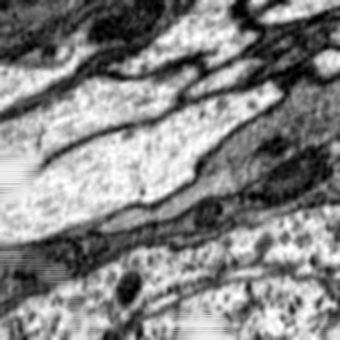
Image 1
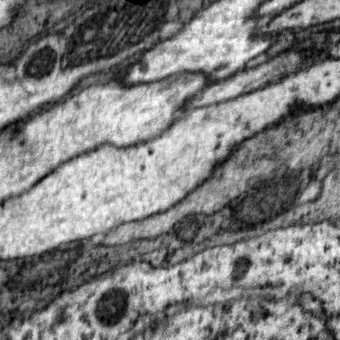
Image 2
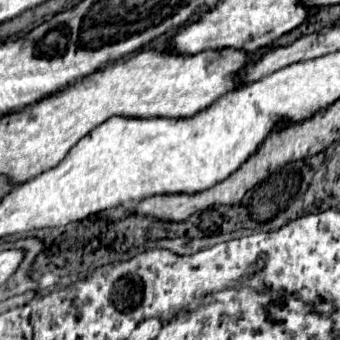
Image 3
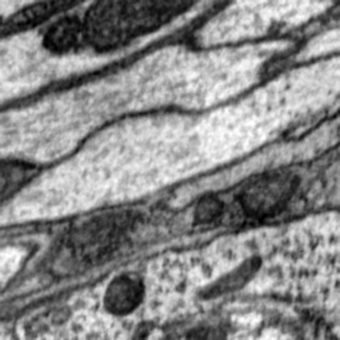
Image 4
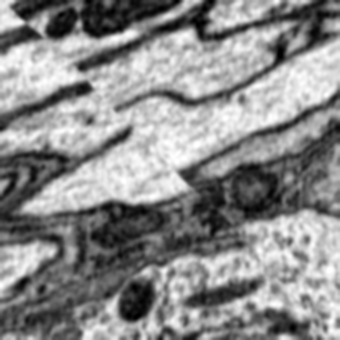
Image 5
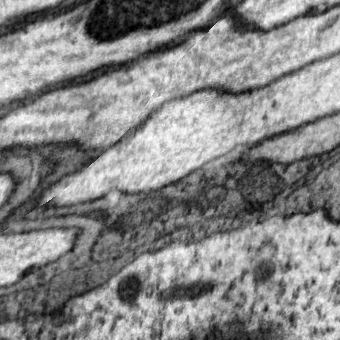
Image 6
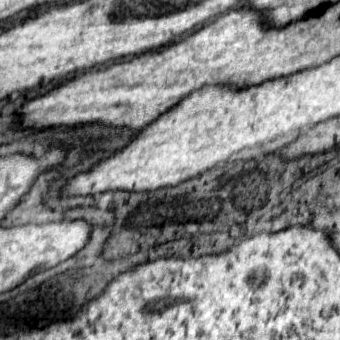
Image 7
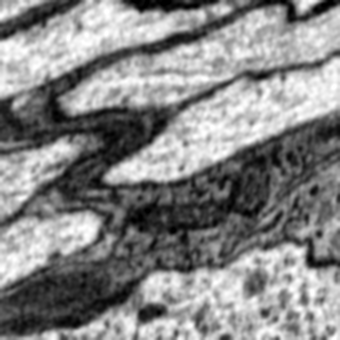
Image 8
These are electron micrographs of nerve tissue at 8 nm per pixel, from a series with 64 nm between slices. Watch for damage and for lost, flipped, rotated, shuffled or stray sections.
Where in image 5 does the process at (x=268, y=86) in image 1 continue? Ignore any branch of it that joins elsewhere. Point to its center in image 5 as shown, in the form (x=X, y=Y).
(x=156, y=137)

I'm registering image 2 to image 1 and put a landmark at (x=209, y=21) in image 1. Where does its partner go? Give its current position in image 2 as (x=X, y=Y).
(x=198, y=39)

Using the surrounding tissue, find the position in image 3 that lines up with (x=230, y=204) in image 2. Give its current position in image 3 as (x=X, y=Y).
(x=251, y=194)

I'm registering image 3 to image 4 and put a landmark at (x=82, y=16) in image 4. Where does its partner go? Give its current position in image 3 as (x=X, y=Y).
(x=79, y=17)

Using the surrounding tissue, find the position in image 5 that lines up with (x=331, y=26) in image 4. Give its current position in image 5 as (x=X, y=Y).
(x=317, y=14)

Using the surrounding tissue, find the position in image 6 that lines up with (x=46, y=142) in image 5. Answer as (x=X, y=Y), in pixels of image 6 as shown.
(x=35, y=141)

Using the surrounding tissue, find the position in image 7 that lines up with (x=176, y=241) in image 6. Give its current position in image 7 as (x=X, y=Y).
(x=172, y=251)

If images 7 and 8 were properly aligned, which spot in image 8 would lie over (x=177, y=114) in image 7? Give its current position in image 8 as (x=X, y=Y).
(x=177, y=113)

